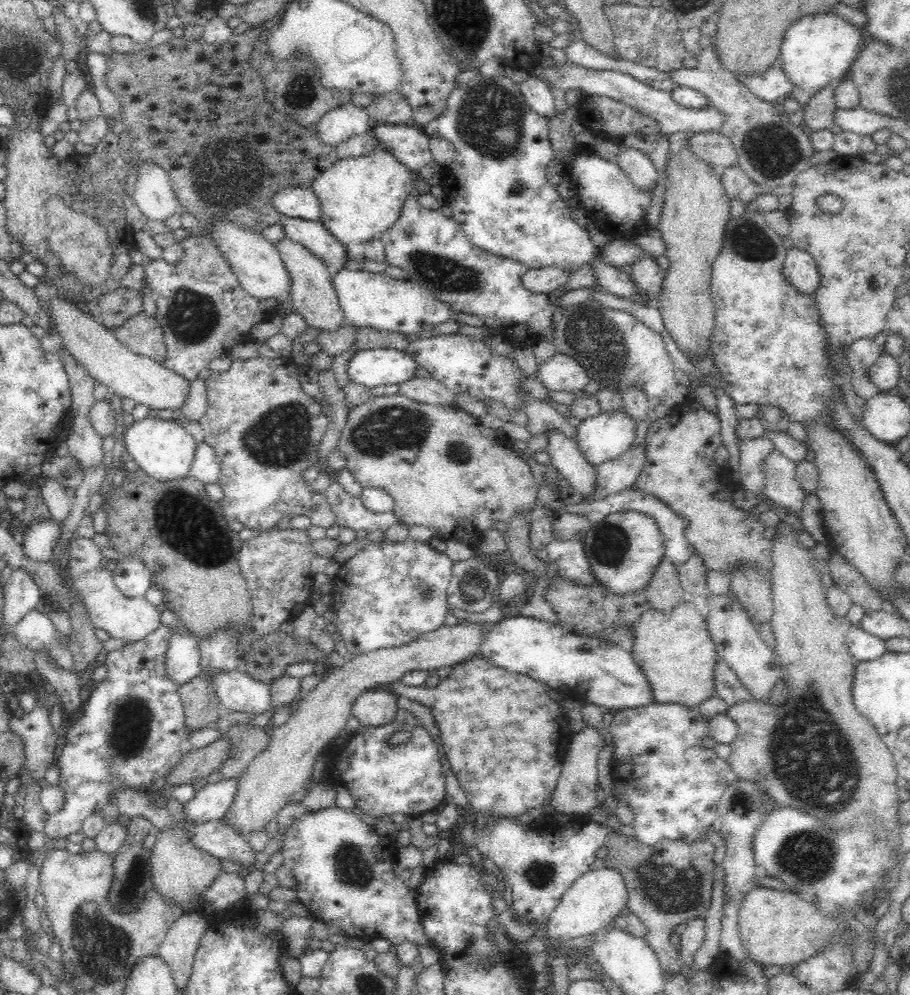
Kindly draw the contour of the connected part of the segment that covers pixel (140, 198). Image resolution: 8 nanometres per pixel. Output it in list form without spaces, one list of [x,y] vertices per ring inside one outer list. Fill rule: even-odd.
[[[139,163],[133,200],[149,220],[166,222],[182,209],[170,186],[168,173],[154,163]]]

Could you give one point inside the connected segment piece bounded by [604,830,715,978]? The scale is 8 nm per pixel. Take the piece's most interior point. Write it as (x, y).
(671, 882)

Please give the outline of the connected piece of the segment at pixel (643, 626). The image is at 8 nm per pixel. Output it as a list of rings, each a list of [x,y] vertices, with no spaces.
[[[685,597],[684,602],[671,611],[644,611],[640,620],[632,626],[633,645],[630,653],[640,667],[646,683],[650,683],[652,702],[680,703],[696,708],[701,702],[714,696],[714,669],[718,657],[704,620],[701,601]]]

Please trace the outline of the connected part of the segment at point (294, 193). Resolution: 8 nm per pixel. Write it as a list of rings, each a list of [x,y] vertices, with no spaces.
[[[284,187],[272,196],[271,203],[285,217],[319,220],[320,201],[310,187]]]

